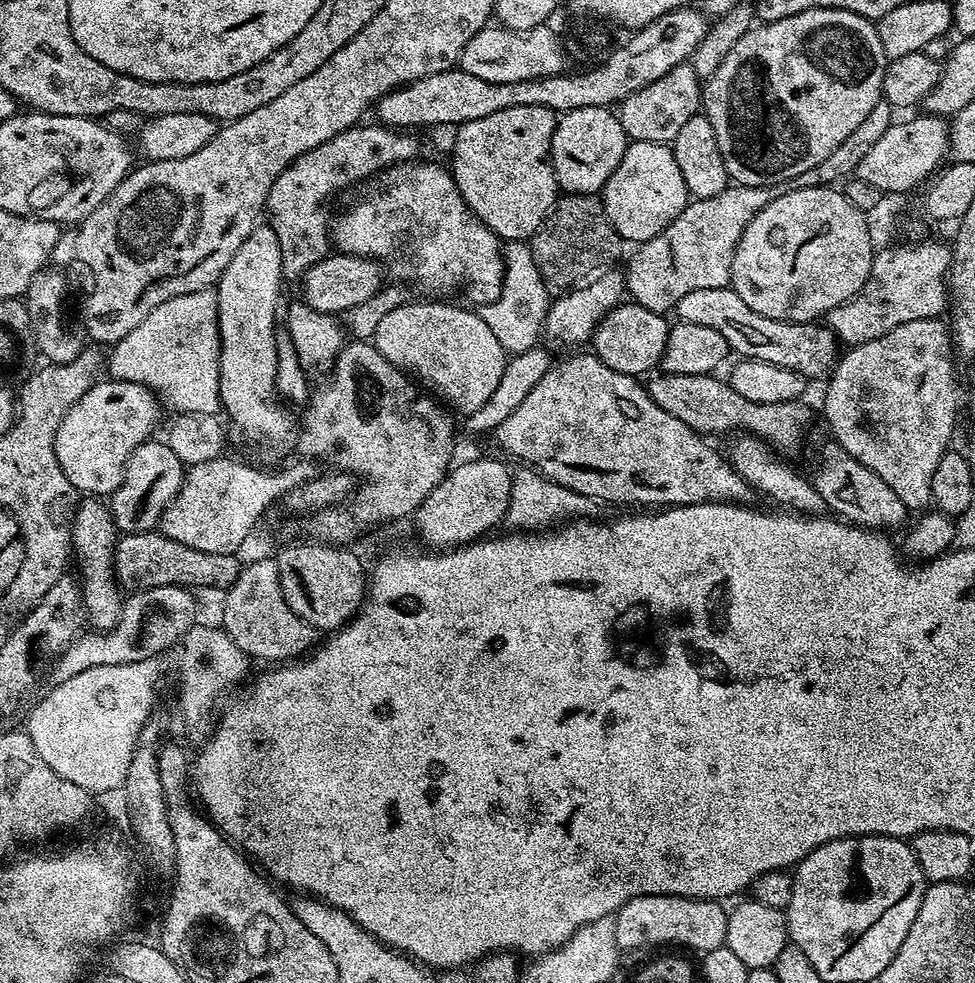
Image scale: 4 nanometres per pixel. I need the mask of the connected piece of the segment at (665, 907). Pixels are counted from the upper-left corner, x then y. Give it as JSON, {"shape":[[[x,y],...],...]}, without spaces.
{"shape":[[[639,896],[626,902],[614,914],[616,921],[616,945],[621,950],[640,948],[643,944],[685,944],[697,948],[700,954],[725,947],[728,912],[719,900],[691,900],[681,896]]]}

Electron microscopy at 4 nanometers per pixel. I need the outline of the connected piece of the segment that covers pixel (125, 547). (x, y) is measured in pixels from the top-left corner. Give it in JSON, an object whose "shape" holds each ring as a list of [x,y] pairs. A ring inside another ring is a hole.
{"shape":[[[153,530],[121,535],[116,542],[116,553],[112,555],[112,567],[116,569],[117,581],[128,590],[158,586],[178,586],[189,590],[197,590],[196,588],[227,590],[238,579],[242,567],[240,558],[237,553],[210,554],[192,549],[164,536],[159,530]]]}

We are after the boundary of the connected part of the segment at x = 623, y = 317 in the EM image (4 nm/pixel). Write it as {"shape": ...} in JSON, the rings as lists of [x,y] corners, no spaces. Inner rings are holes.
{"shape":[[[621,302],[617,308],[611,308],[598,322],[596,332],[592,335],[590,348],[594,355],[610,370],[618,370],[618,374],[626,374],[637,378],[643,372],[651,373],[660,363],[666,350],[669,321],[661,313],[646,310],[646,306],[635,302]]]}

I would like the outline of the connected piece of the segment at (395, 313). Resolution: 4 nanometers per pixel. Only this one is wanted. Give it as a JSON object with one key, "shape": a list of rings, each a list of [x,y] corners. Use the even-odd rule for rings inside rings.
{"shape":[[[409,302],[398,306],[398,310],[390,310],[386,318],[378,322],[378,330],[374,337],[375,346],[382,354],[382,358],[389,360],[401,372],[415,378],[421,385],[429,384],[433,388],[431,391],[449,409],[457,408],[460,414],[478,410],[478,406],[483,406],[486,398],[494,394],[499,380],[502,379],[502,370],[506,363],[504,347],[500,345],[498,338],[494,338],[490,326],[486,326],[486,322],[475,311],[467,312],[464,308],[444,304],[448,302],[428,303],[432,304]]]}

